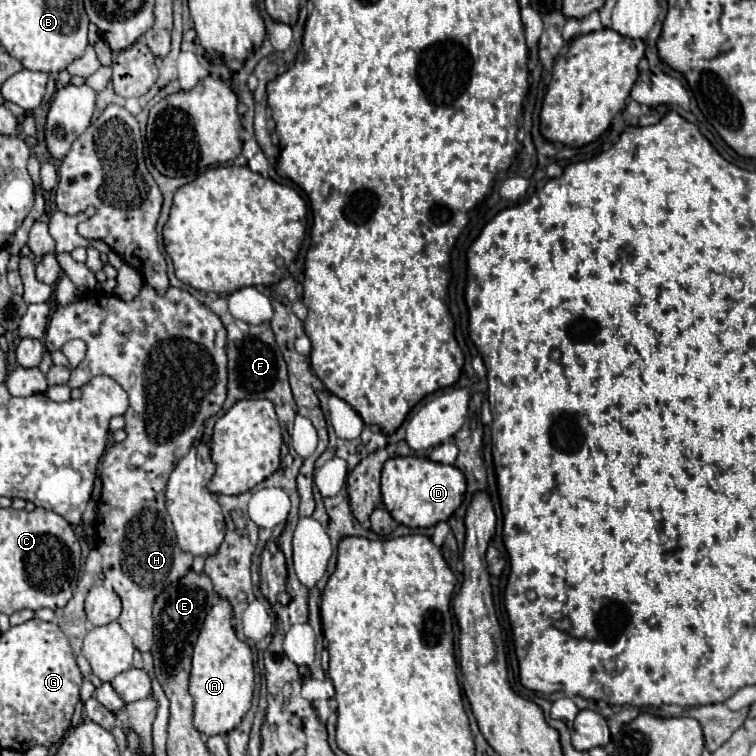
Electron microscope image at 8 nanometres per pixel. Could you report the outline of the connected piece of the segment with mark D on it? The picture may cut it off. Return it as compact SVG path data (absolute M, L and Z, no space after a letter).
M398 456L384 464L380 490L386 510L398 524L408 528L430 528L438 522L446 522L460 508L466 492L466 478L456 466L438 464L418 456Z

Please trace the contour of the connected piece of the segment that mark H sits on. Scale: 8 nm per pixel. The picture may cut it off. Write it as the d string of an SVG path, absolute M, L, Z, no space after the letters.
M144 284L140 294L132 302L122 302L114 294L94 292L90 296L78 298L66 308L56 308L48 330L46 348L49 352L60 350L71 340L80 338L86 342L86 358L70 372L68 386L80 388L98 374L116 380L130 398L126 418L126 440L114 444L102 462L102 506L98 506L98 516L94 520L96 528L96 550L102 554L102 572L106 580L112 582L114 592L122 600L122 614L118 618L120 626L132 636L140 652L152 646L152 604L160 590L184 576L192 558L190 552L182 552L174 540L174 528L164 506L164 488L170 472L178 460L190 450L190 446L202 436L204 422L218 414L226 400L226 330L216 314L212 314L204 304L200 304L192 294L182 288L170 286L164 294L154 292L150 284Z

